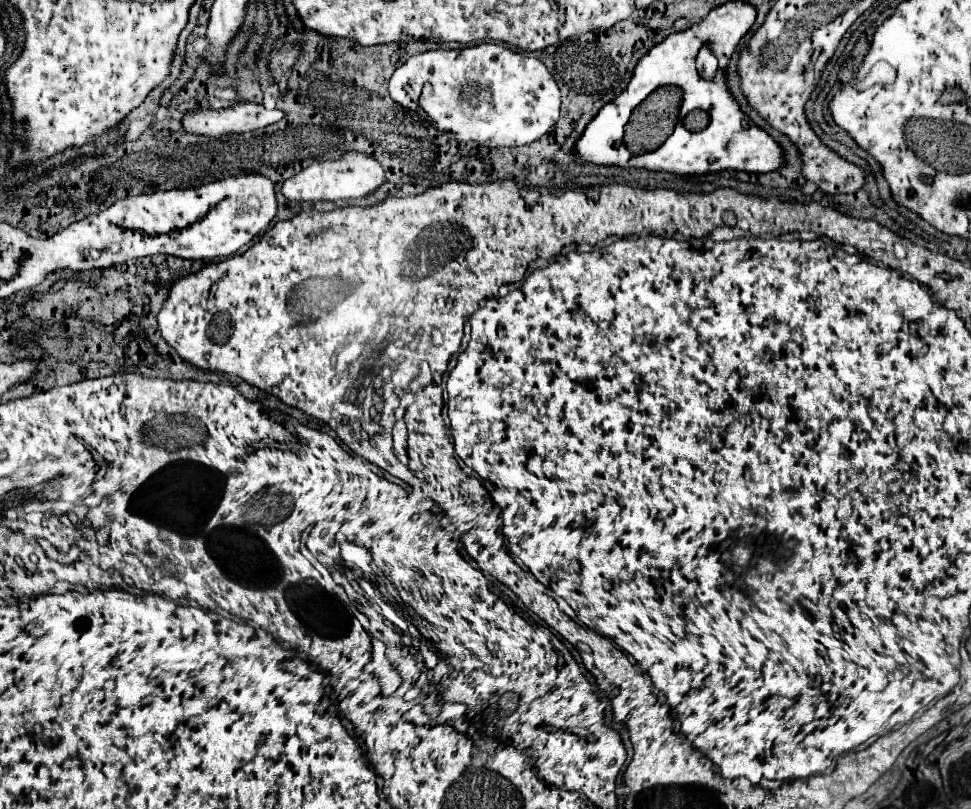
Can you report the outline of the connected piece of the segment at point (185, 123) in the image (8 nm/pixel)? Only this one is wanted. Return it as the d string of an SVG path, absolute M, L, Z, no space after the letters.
M238 102L230 108L194 108L182 116L182 128L196 136L230 136L265 128L284 116L281 109L264 108L254 102Z

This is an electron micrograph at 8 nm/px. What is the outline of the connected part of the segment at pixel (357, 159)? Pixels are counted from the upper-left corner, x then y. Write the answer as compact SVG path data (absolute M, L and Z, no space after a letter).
M344 152L340 160L328 160L318 162L296 176L288 178L282 184L282 194L288 200L348 200L348 198L360 198L378 188L384 182L384 170L378 164L378 160L364 156L360 152Z

